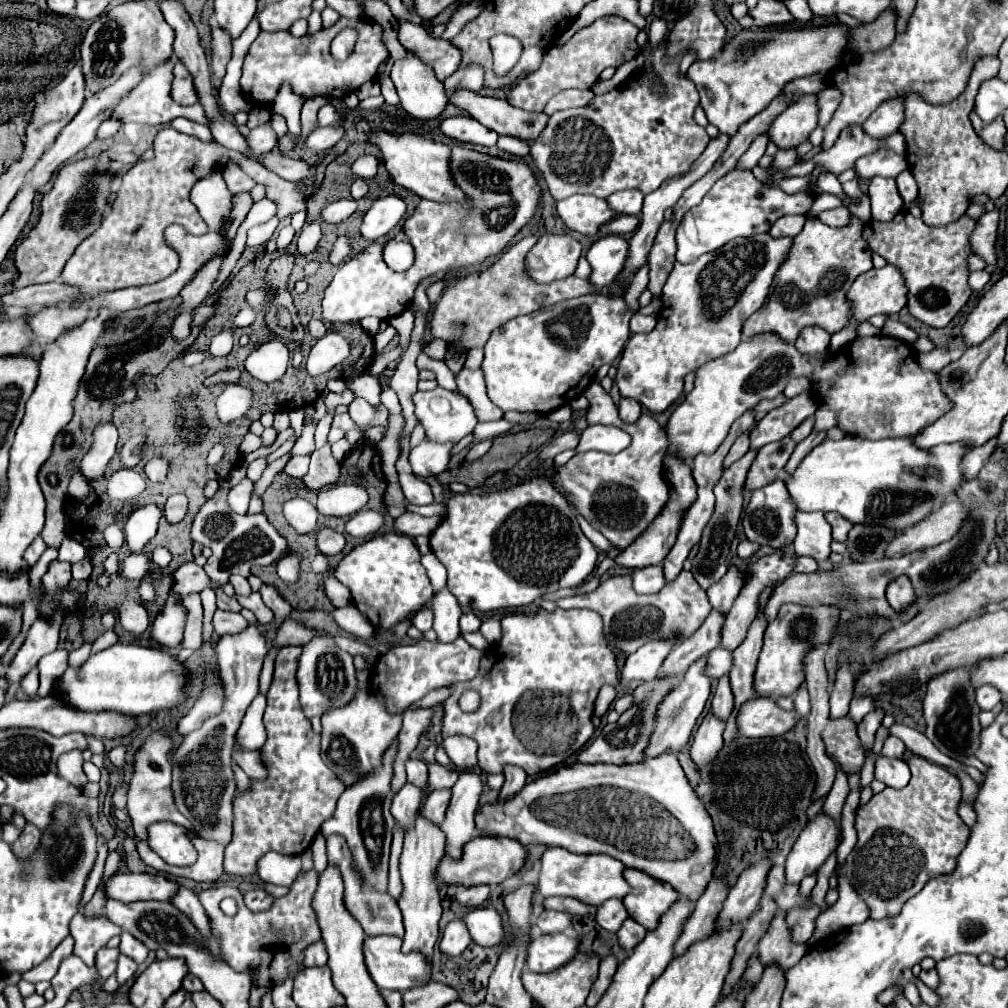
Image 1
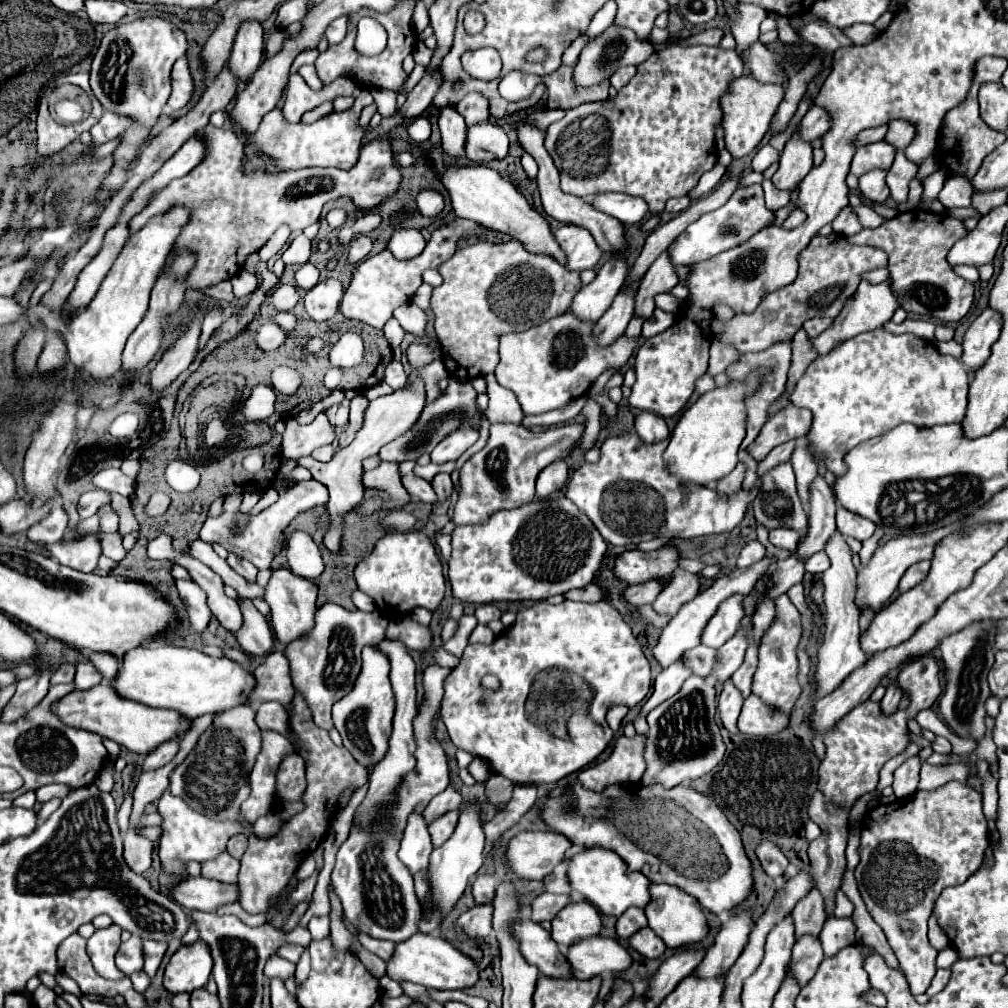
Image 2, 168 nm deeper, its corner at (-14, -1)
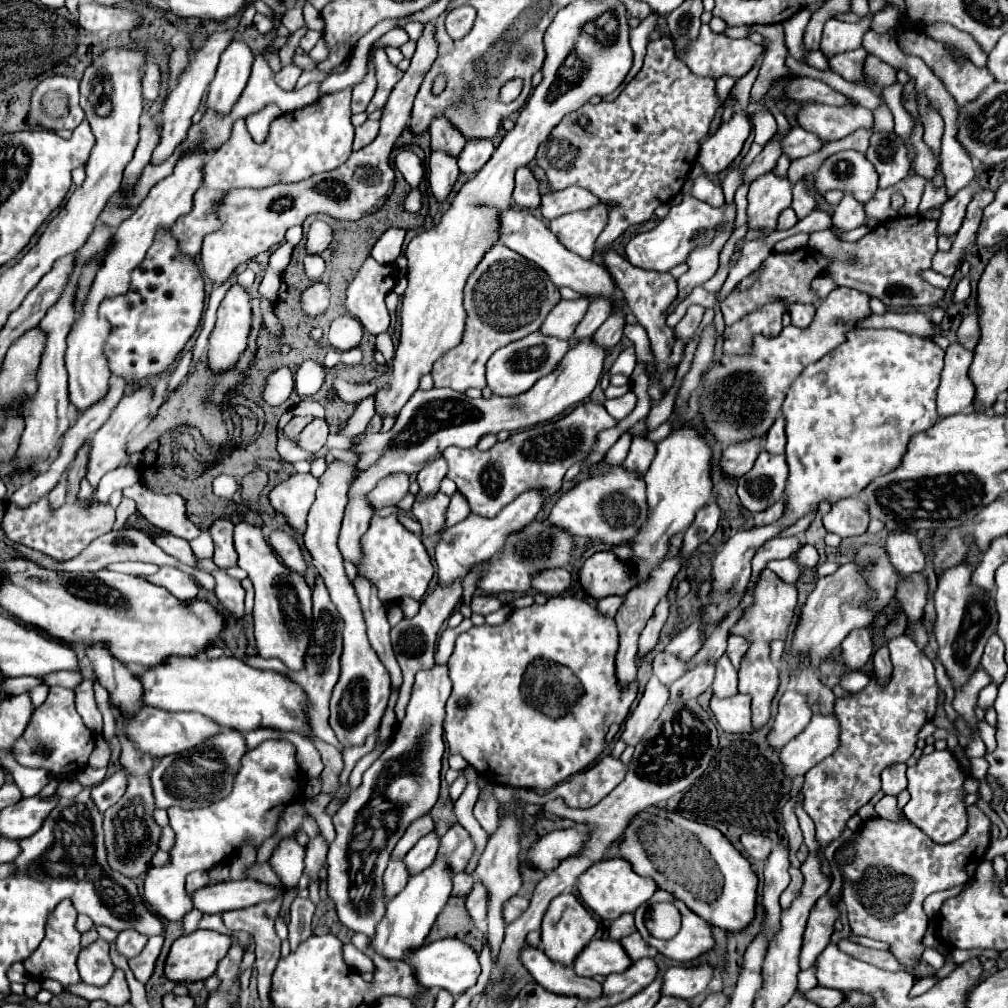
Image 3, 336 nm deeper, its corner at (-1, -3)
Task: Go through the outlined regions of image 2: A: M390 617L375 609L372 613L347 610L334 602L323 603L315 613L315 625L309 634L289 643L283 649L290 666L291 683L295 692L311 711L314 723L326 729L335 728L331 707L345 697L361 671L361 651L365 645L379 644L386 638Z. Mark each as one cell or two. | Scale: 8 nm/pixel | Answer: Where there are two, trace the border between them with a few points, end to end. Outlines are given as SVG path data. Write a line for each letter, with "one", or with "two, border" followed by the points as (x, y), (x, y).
A: one

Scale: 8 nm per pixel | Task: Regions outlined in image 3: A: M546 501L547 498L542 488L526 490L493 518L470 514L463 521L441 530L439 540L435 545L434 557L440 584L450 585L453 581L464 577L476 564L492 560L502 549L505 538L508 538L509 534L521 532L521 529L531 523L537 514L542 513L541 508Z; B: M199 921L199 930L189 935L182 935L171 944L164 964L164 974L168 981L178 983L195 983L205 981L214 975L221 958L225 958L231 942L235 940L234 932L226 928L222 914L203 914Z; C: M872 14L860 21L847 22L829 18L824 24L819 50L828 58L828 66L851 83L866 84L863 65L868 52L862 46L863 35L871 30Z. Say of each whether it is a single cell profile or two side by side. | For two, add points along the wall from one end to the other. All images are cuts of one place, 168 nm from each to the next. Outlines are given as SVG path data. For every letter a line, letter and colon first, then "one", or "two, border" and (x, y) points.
A: one
B: two, border (199, 930), (215, 930), (233, 936)
C: two, border (862, 46), (844, 51), (827, 57)

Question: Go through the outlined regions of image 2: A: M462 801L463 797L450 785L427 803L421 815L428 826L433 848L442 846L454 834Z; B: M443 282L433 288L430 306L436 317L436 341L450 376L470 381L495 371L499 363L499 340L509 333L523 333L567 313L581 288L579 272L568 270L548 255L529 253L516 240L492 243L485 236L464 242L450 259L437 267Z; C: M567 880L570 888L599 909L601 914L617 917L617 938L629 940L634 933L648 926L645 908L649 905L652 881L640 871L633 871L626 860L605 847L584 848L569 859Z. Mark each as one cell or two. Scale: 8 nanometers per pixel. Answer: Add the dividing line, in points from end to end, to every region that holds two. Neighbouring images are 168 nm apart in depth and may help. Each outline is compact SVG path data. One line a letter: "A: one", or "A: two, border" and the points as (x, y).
A: two, border (458, 810), (452, 809), (445, 812), (438, 816), (429, 826)
B: one
C: two, border (644, 909), (639, 906), (630, 906), (617, 918)

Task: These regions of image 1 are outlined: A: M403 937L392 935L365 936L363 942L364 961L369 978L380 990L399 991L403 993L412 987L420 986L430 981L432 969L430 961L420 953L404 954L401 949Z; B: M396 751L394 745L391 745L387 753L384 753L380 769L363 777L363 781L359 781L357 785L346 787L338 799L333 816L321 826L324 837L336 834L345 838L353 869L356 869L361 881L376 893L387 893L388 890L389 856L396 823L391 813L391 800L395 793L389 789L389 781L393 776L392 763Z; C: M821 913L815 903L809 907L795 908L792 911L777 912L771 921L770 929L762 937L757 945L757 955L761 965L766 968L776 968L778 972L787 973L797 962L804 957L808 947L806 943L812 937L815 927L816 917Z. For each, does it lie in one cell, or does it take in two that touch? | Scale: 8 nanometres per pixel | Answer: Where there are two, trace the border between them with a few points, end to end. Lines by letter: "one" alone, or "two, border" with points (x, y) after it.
A: one
B: one
C: two, border (785, 912), (784, 920), (789, 939), (794, 944), (803, 943), (805, 945)

